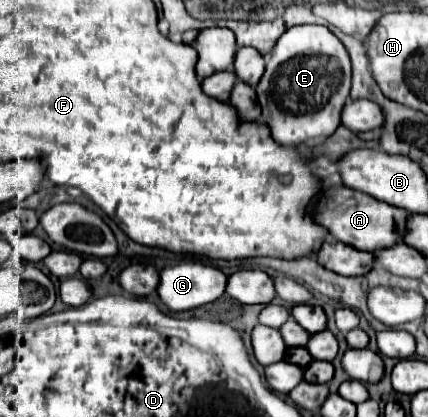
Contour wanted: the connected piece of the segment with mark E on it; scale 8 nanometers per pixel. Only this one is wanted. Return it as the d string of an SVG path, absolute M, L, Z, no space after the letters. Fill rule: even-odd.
M299 25L287 29L257 83L261 121L283 147L299 147L309 139L329 137L339 127L339 113L351 89L351 63L343 43L323 25Z

